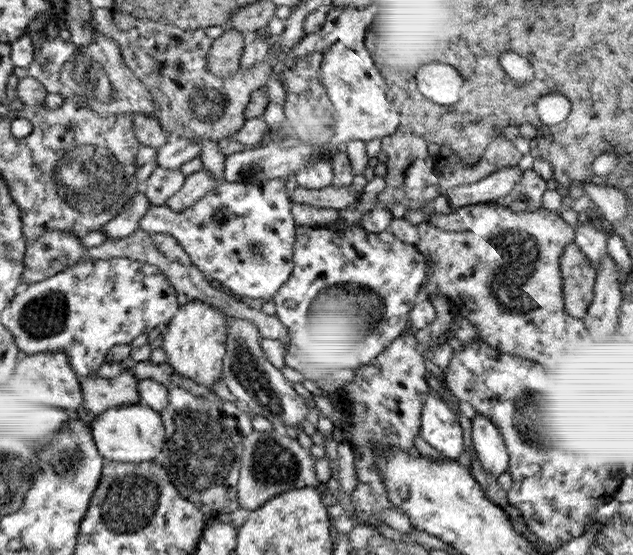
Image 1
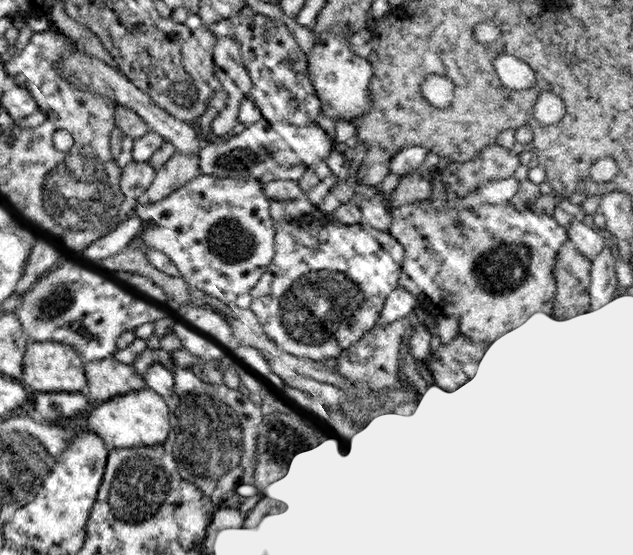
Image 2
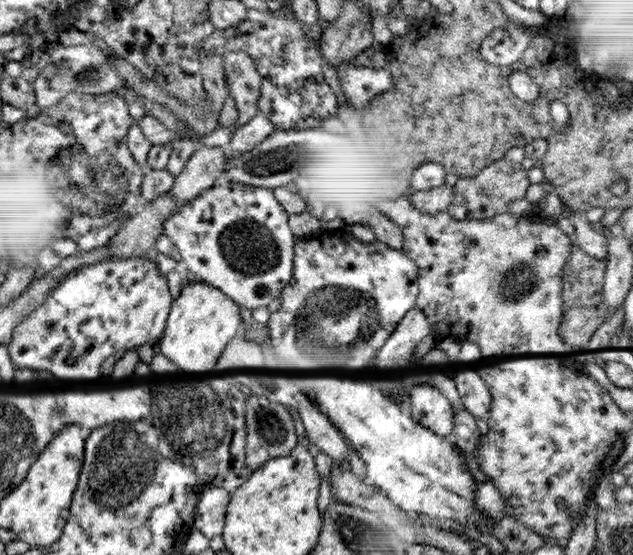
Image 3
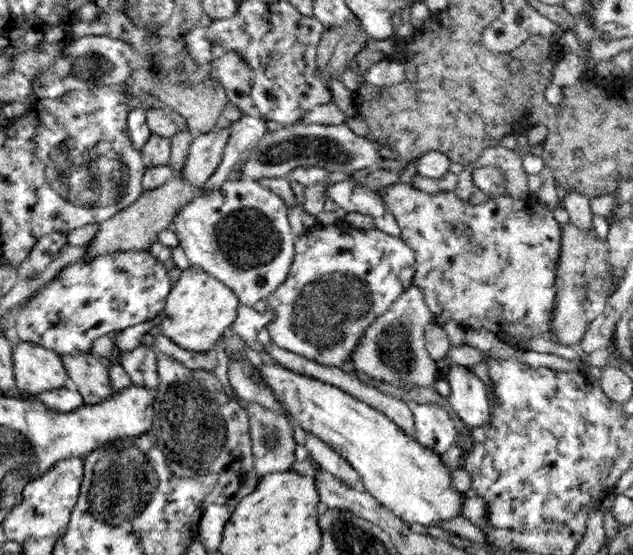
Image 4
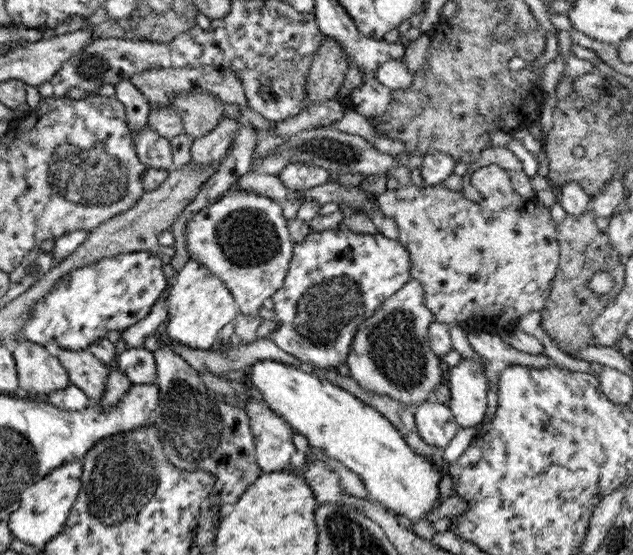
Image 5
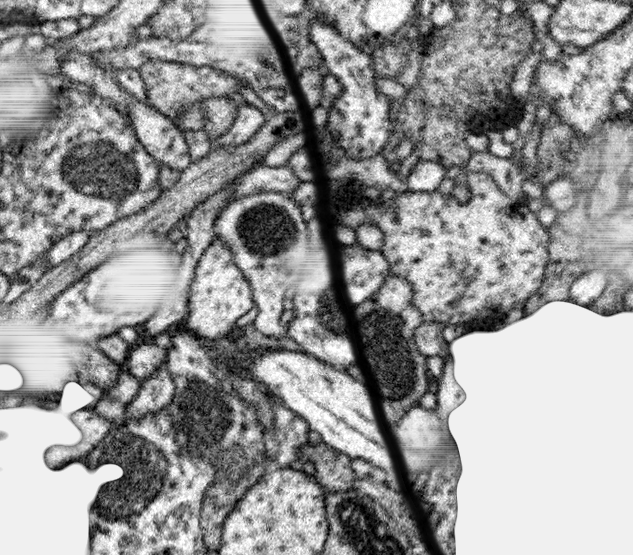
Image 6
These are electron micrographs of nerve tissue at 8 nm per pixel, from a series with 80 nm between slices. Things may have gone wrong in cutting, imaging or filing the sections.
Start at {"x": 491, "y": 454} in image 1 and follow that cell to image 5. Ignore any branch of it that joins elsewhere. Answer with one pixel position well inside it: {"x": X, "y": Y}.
{"x": 468, "y": 383}

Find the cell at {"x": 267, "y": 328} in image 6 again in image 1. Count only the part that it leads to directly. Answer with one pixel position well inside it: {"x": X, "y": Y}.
{"x": 241, "y": 236}

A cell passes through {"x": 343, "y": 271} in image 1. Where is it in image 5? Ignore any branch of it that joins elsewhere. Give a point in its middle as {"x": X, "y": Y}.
{"x": 336, "y": 279}

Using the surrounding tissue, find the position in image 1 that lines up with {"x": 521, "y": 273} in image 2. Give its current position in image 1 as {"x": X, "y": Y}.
{"x": 526, "y": 266}

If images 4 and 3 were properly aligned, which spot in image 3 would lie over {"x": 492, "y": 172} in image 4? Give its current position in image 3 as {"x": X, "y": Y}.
{"x": 493, "y": 184}

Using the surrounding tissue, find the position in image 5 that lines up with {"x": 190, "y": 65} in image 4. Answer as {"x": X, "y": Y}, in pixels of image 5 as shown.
{"x": 190, "y": 65}

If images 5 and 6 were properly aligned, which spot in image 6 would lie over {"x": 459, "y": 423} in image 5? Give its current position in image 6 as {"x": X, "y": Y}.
{"x": 443, "y": 429}

